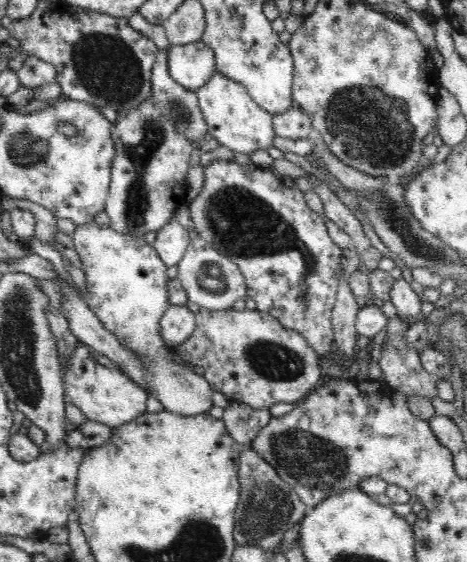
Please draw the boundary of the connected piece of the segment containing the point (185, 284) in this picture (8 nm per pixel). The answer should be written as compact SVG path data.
M186 203L179 204L174 216L188 232L187 249L185 249L183 258L177 263L176 278L179 279L181 287L185 289L189 304L196 304L210 310L227 309L233 307L238 299L244 299L245 280L235 260L221 255L203 239L200 233L197 233Z

